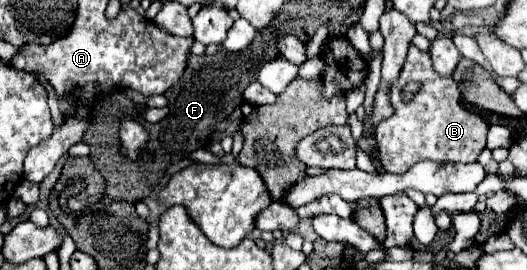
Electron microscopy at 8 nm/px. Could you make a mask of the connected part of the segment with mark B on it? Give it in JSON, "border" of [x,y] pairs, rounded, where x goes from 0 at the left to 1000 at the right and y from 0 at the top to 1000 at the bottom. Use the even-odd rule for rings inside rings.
{"border":[[[780,163],[769,252],[761,259],[761,296],[746,311],[742,341],[750,415],[738,444],[727,444],[715,467],[727,622],[742,644],[769,644],[784,607],[806,585],[829,600],[905,600],[905,578],[922,548],[928,463],[905,422],[890,415],[875,378],[879,363],[867,311],[856,289],[829,281],[818,244],[818,207]],[[772,304],[795,304],[799,326],[776,378],[765,378],[765,319]]]}

